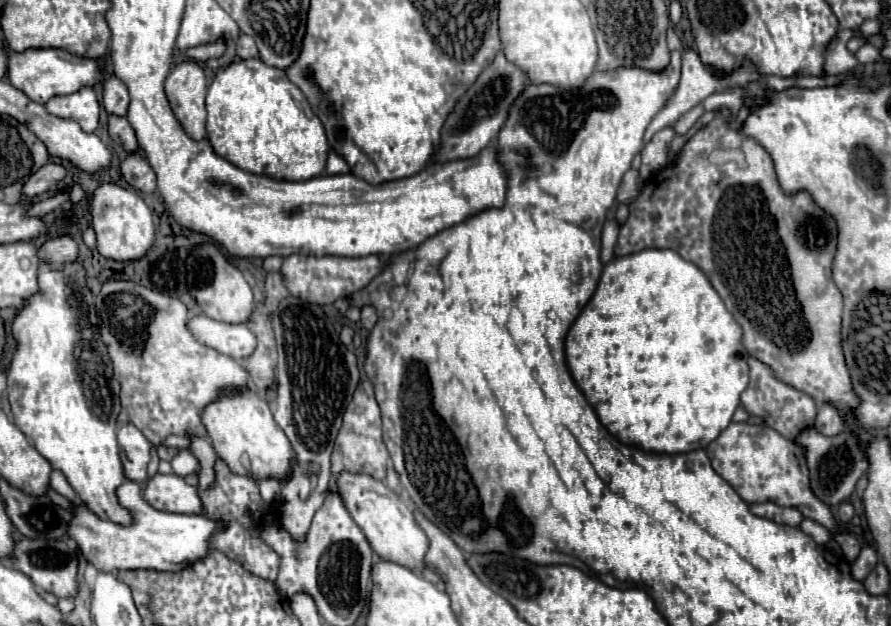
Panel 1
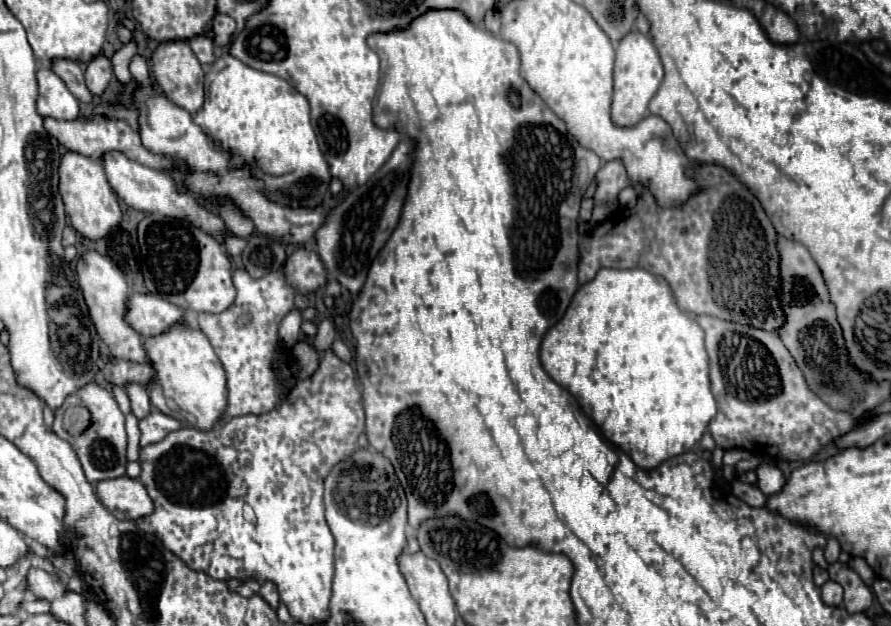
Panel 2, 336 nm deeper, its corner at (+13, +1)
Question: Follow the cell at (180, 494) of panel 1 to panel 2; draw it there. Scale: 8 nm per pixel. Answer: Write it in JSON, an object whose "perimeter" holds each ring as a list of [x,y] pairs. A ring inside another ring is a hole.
{"perimeter":[[[127,476],[101,480],[95,490],[105,508],[119,520],[137,520],[153,512],[153,500],[139,480],[131,480]]]}

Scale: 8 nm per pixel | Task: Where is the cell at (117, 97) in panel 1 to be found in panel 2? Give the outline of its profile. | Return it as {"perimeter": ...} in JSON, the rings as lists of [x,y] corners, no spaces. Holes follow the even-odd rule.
{"perimeter":[[[99,54],[95,56],[89,64],[87,64],[87,70],[85,70],[85,82],[87,82],[87,88],[91,94],[95,96],[101,96],[105,92],[105,88],[109,86],[109,80],[113,76],[113,68],[111,68],[111,62]]]}

